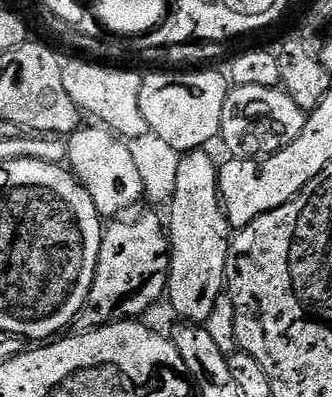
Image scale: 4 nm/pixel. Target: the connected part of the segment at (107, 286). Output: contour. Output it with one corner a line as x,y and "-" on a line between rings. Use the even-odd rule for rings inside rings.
136,213
132,222
115,220
103,231
101,252
97,260
97,268
93,276
93,284
89,288
89,296
85,304
79,309
75,317
73,330
76,334
88,334
111,322
125,322
138,319
158,298
162,299
167,293
167,277
171,271
171,252
169,249
169,234
165,229
165,222
155,214

